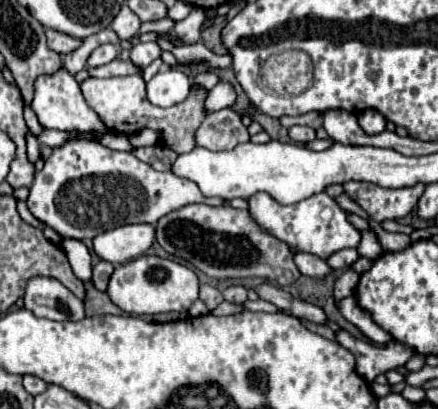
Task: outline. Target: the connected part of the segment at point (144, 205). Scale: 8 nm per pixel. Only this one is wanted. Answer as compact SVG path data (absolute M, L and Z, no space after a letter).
M69 141L45 161L45 167L35 173L29 191L29 211L47 227L55 229L65 239L93 239L95 235L129 225L149 223L155 225L163 215L185 207L189 203L225 205L223 199L205 199L195 183L173 175L171 171L155 171L151 165L141 163L129 151L113 151L97 141Z

